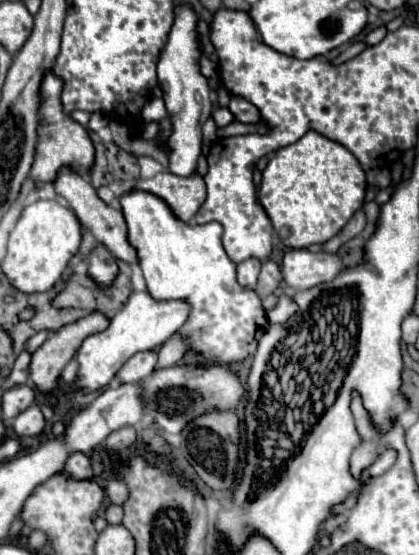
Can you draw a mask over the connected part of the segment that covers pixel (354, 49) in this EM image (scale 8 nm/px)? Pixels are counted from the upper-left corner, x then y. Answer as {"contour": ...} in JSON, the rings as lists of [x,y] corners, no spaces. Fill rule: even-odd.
{"contour":[[[354,42],[354,44],[344,46],[344,50],[342,50],[342,53],[337,58],[332,60],[332,64],[338,66],[360,54],[364,48],[366,48],[366,46],[364,46],[362,42]]]}

